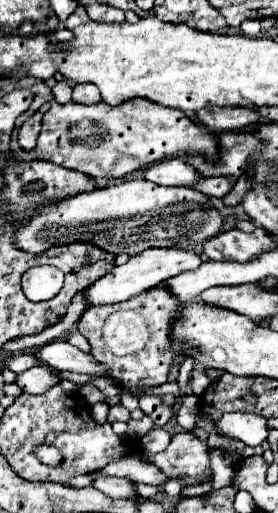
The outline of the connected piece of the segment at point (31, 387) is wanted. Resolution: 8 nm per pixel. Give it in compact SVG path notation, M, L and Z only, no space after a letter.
M34 366L20 375L16 375L16 385L24 391L24 393L44 393L48 389L48 385L55 385L63 379L70 379L72 383L78 383L78 375L74 373L66 373L66 371L57 371L46 367Z

